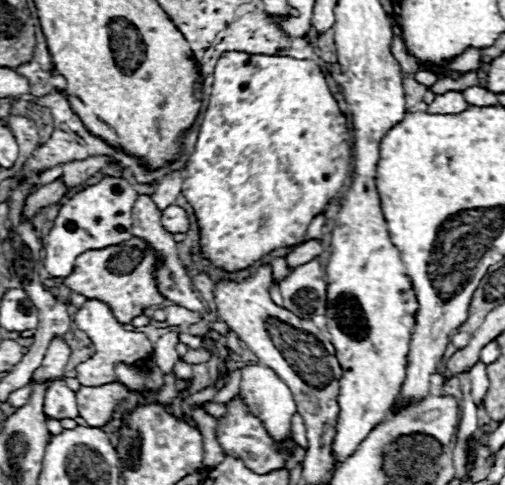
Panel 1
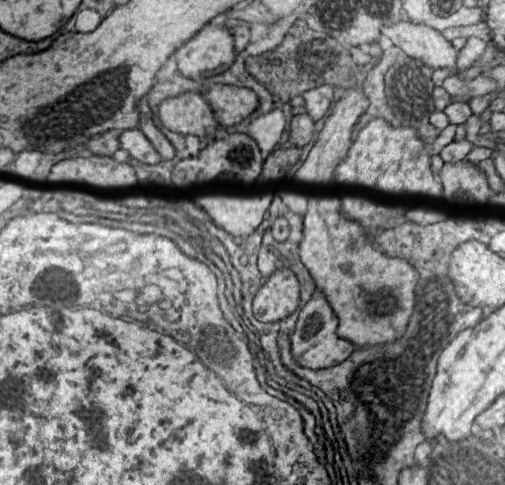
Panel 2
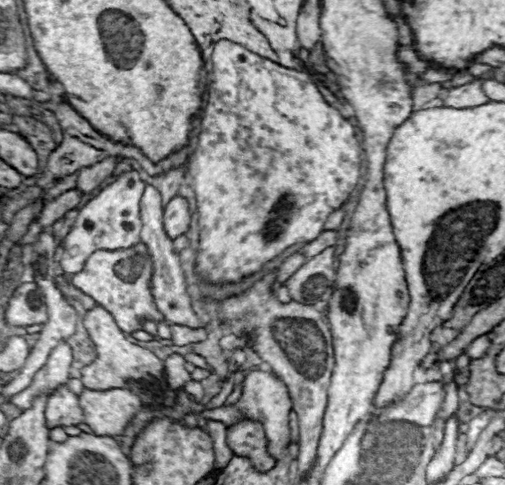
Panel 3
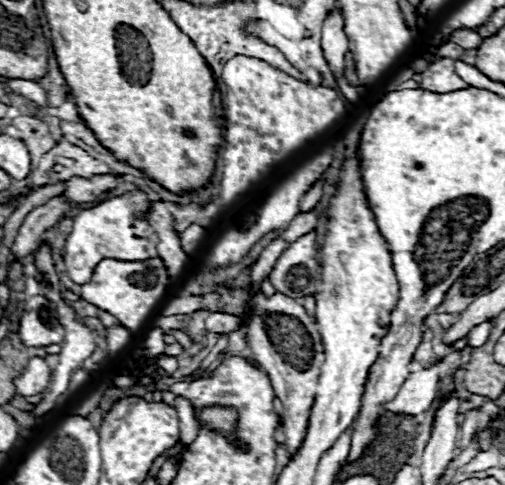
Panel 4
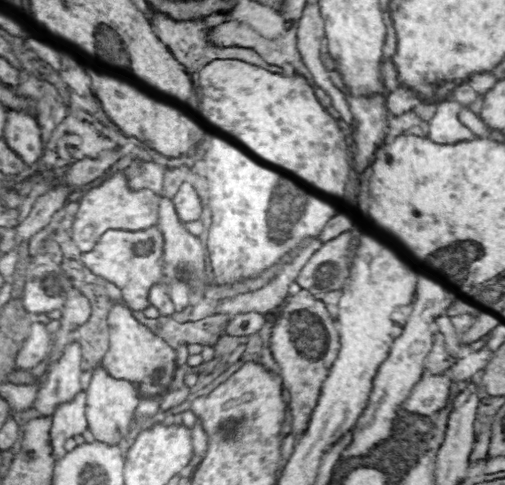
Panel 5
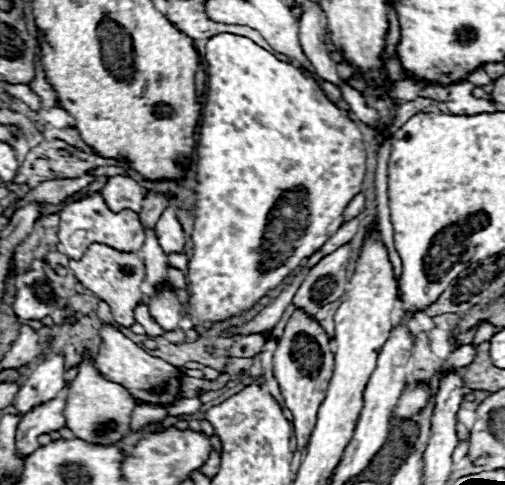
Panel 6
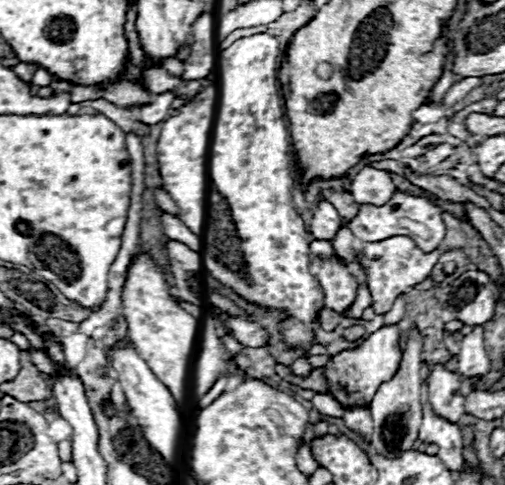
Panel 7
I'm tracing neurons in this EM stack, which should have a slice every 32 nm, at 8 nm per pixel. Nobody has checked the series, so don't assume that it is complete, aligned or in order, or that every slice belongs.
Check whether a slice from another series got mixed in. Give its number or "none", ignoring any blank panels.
2

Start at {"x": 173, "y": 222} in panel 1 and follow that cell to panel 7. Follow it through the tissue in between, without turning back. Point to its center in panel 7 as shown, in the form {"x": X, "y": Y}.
{"x": 326, "y": 223}

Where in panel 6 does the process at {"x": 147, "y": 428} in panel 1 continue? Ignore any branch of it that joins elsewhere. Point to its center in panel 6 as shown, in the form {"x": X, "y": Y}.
{"x": 166, "y": 458}

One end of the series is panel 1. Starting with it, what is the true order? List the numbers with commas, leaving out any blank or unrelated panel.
1, 3, 4, 5, 6, 7

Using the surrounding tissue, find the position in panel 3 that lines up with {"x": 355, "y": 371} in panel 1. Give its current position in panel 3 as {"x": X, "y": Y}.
{"x": 348, "y": 358}

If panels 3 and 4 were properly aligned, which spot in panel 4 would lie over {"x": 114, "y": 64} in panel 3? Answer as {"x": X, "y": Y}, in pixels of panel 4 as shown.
{"x": 128, "y": 78}

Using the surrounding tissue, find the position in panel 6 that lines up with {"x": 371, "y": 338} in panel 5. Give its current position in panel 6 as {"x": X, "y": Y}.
{"x": 364, "y": 348}

